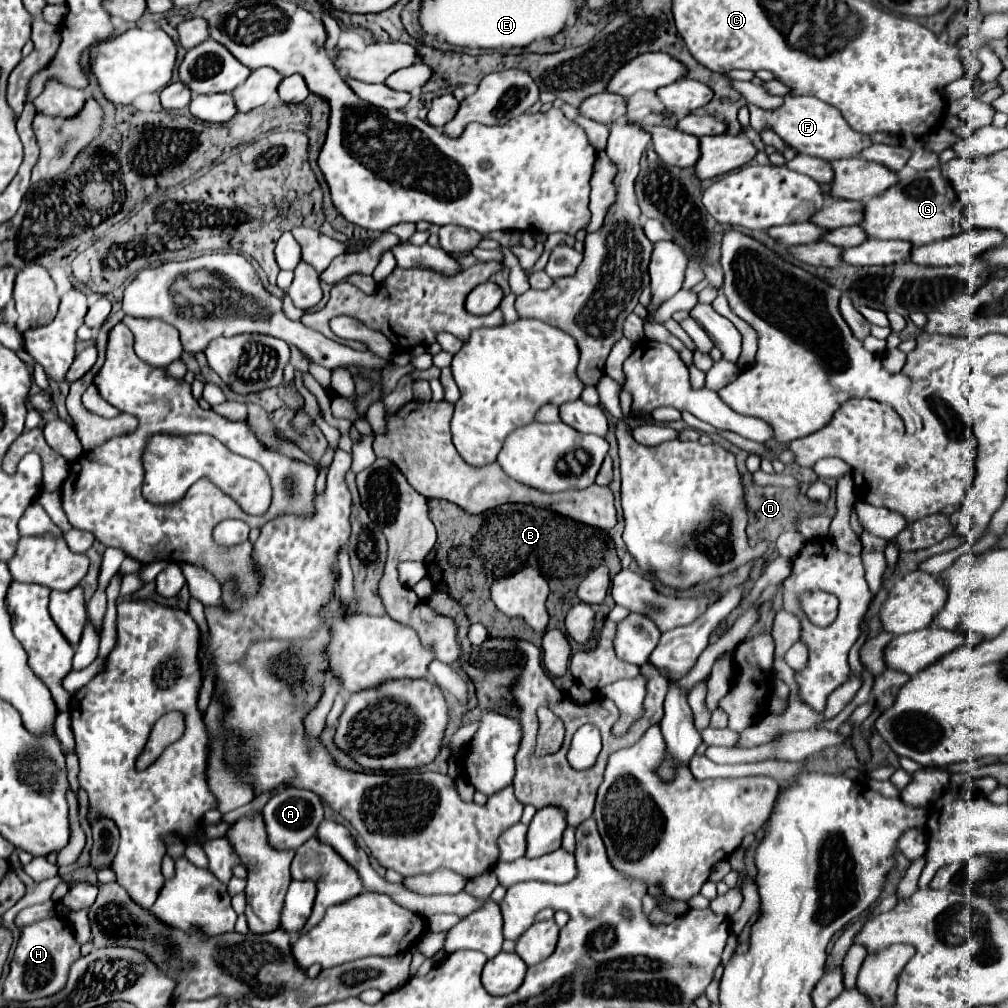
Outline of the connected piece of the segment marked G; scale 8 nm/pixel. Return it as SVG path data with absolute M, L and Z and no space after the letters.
M932 168L926 172L916 172L914 176L904 176L900 184L872 198L866 204L862 228L870 234L870 238L908 240L914 246L924 246L960 234L962 214L964 208L960 208L960 200L956 198L952 184L942 176L940 168Z

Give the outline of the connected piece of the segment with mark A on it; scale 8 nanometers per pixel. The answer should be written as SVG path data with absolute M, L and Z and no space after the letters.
M286 788L278 794L274 794L266 802L264 810L264 822L268 830L268 842L272 848L286 850L286 848L298 848L308 838L312 838L318 830L318 824L324 820L324 804L322 800L310 792L310 790L298 790L298 788Z

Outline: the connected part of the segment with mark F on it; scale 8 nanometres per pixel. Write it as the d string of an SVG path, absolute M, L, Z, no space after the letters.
M786 96L782 106L778 106L776 110L764 110L754 104L750 104L748 110L750 110L750 126L754 132L760 134L764 130L772 130L788 146L796 148L800 154L816 156L828 162L838 158L858 156L866 146L872 144L866 134L854 132L836 108L832 108L830 104L824 104L822 100L814 96Z

